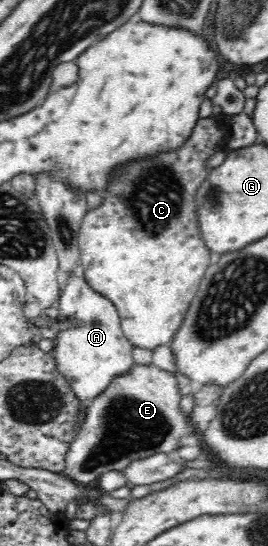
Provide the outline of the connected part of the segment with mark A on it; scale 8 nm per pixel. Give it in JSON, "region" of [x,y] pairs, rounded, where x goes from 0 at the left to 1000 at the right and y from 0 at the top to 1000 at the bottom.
{"region":[[[302,500],[254,507],[205,562],[205,586],[220,588],[205,593],[213,615],[194,641],[205,678],[250,696],[299,738],[351,734],[410,711],[418,696],[485,685],[507,670],[496,634],[448,601],[425,557],[381,549],[381,542],[351,542]]]}

